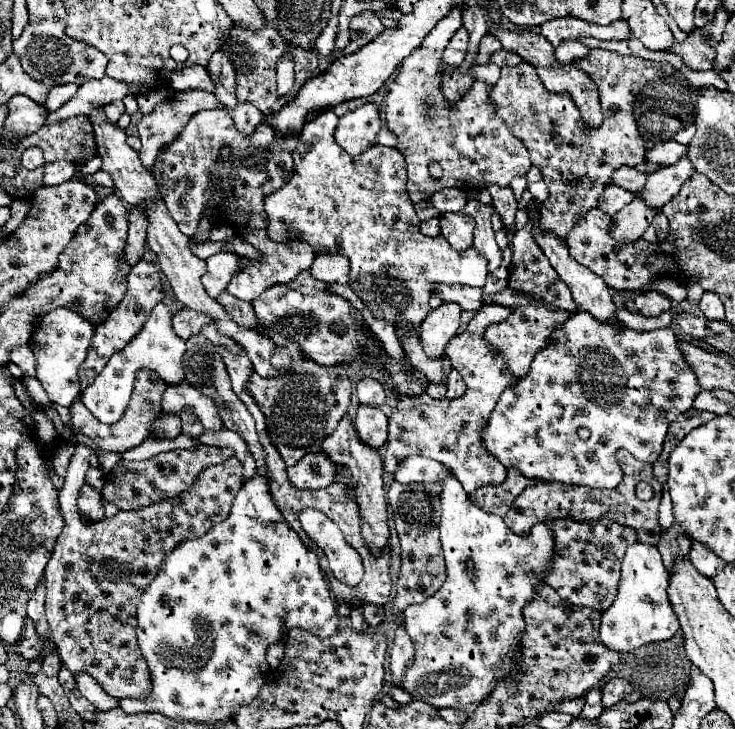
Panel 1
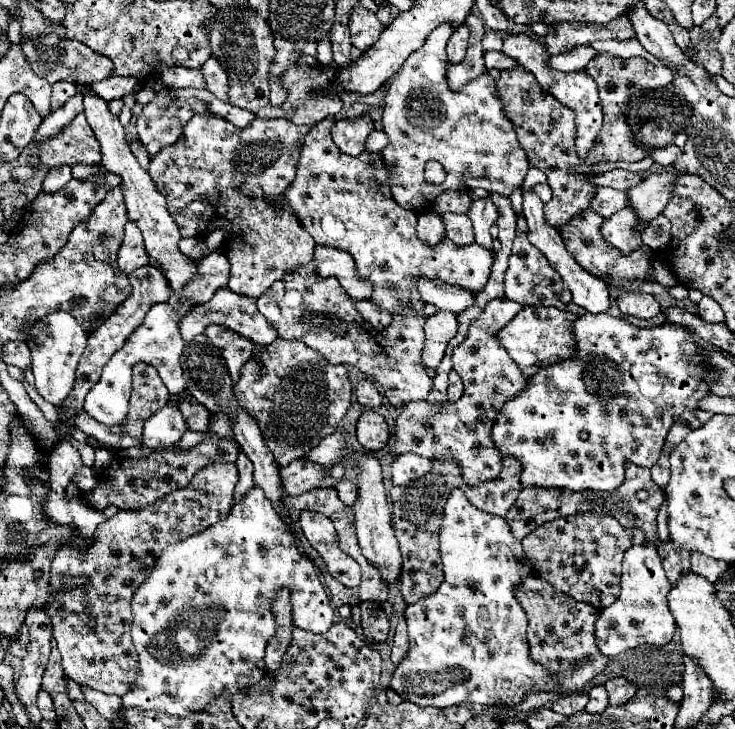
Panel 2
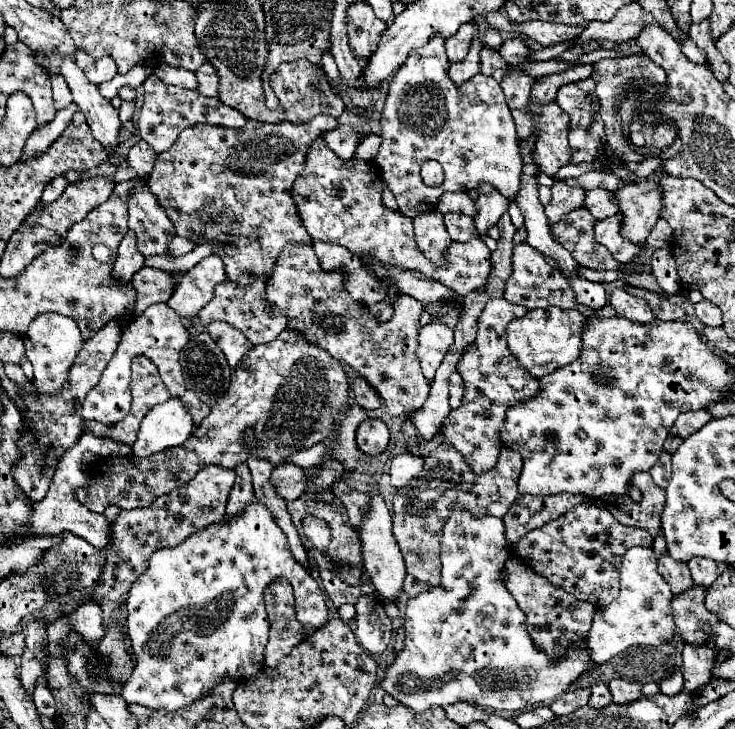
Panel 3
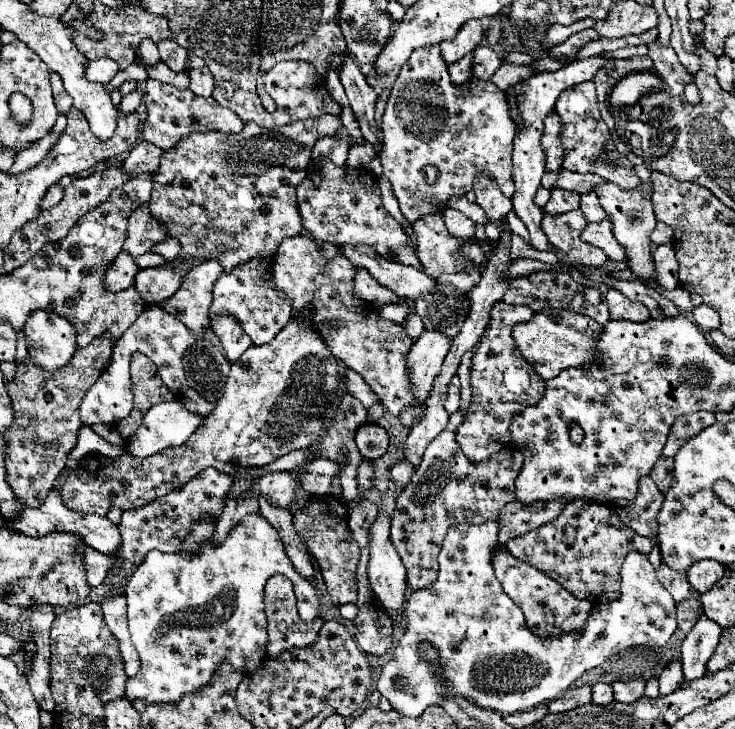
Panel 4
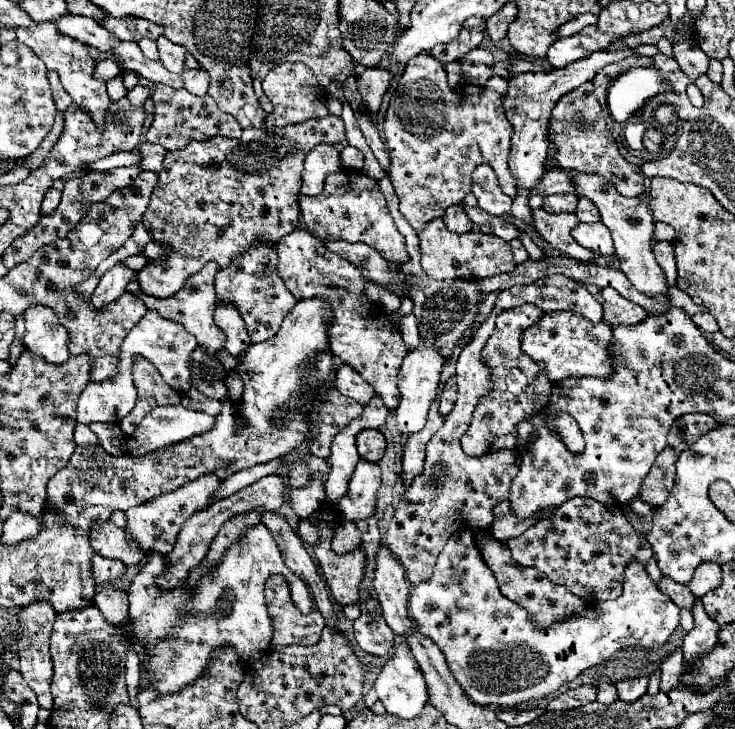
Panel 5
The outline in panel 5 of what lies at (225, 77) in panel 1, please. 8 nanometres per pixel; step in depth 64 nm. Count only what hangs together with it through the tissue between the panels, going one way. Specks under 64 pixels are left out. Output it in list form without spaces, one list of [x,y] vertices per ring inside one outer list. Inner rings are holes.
[[[198,68],[198,70],[186,70],[182,74],[184,80],[184,88],[196,96],[204,96],[208,94],[208,86],[210,86],[210,74],[206,74],[206,70]]]

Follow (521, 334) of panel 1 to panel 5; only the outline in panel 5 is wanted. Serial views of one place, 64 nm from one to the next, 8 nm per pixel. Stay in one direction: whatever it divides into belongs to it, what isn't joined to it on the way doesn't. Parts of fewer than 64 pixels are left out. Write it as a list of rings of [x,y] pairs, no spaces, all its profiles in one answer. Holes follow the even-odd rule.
[[[548,312],[544,314],[536,324],[526,328],[522,332],[522,350],[536,362],[542,362],[542,370],[548,374],[552,382],[558,382],[560,378],[568,376],[608,376],[612,372],[612,360],[610,354],[606,354],[606,344],[610,342],[610,326],[608,324],[594,324],[582,314],[574,312]]]

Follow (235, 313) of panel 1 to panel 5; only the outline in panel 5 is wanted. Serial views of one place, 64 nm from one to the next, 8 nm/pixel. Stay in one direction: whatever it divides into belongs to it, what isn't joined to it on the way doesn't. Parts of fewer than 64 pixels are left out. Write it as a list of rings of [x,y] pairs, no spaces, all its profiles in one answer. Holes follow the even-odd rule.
[[[258,244],[254,250],[248,250],[242,258],[216,274],[216,300],[218,304],[234,304],[246,324],[248,336],[252,342],[270,340],[282,326],[286,314],[294,308],[296,298],[284,288],[276,272],[276,252],[270,246]]]

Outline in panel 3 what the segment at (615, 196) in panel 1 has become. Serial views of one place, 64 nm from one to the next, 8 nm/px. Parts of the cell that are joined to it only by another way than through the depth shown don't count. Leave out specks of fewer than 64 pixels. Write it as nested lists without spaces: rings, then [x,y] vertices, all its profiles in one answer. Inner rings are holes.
[[[596,188],[586,192],[586,204],[584,204],[596,220],[604,220],[608,216],[618,214],[618,200],[614,196],[614,192],[604,190],[604,188]]]

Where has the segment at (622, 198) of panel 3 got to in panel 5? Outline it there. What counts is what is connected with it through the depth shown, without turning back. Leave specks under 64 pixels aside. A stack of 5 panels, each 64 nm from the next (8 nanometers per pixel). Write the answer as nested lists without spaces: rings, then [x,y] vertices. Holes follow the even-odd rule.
[[[570,172],[574,176],[574,182],[578,186],[578,196],[586,196],[590,198],[598,210],[600,210],[600,216],[602,216],[602,222],[606,224],[606,228],[610,230],[612,234],[612,240],[614,240],[614,248],[616,248],[616,256],[620,260],[620,266],[622,266],[622,272],[628,276],[628,280],[634,284],[634,287],[640,292],[646,292],[646,294],[666,294],[668,286],[666,286],[666,280],[664,280],[664,274],[662,274],[662,268],[656,264],[654,260],[654,254],[652,254],[652,234],[654,234],[654,218],[652,218],[652,212],[648,210],[648,198],[644,200],[642,196],[646,194],[640,194],[636,198],[626,198],[622,196],[612,182],[608,182],[606,178],[598,176],[598,174],[580,174],[580,172]]]

